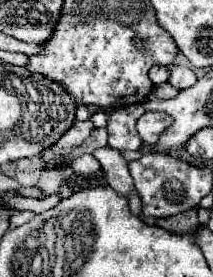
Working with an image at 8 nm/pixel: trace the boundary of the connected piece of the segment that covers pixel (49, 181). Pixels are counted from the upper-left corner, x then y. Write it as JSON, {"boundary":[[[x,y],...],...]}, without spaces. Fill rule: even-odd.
{"boundary":[[[46,169],[46,171],[42,171],[42,175],[40,175],[38,183],[36,183],[36,187],[42,191],[40,199],[54,195],[60,189],[60,185],[62,185],[62,169],[50,169],[50,171]]]}

